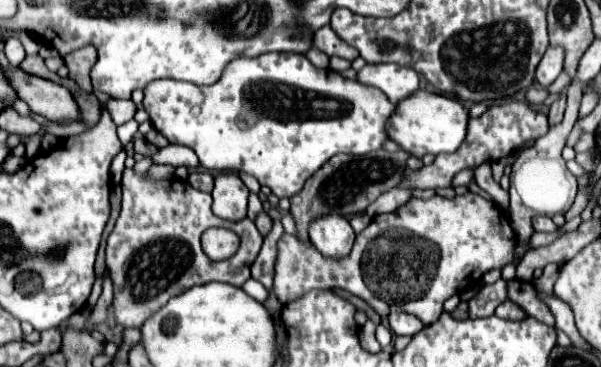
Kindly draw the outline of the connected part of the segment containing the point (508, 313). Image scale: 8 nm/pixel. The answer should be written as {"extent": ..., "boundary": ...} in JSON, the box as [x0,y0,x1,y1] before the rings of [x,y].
{"extent":[496,301,526,321],"boundary":[[[504,301],[502,305],[498,305],[496,315],[502,317],[502,319],[512,319],[512,321],[520,321],[520,319],[526,317],[526,313],[512,301]]]}

